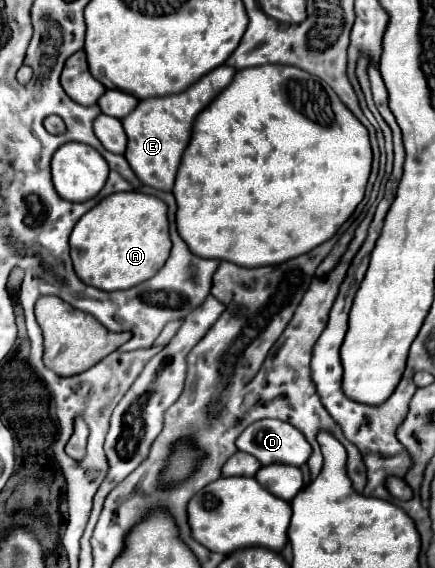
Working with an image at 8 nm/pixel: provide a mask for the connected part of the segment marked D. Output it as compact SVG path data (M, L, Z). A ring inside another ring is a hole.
M261 419L249 425L237 437L237 449L253 455L263 465L285 463L301 467L311 455L311 445L303 433L279 419Z

